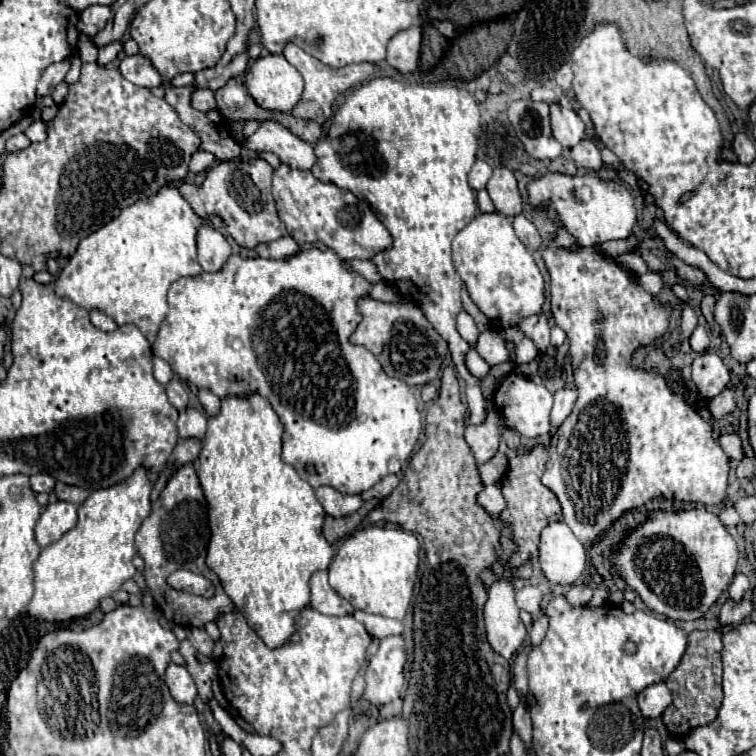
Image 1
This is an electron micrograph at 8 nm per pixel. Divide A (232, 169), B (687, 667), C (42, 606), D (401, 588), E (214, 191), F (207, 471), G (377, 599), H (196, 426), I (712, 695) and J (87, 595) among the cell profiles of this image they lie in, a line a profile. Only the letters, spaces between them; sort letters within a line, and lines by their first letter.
A E
B I
C J
D G
F
H

